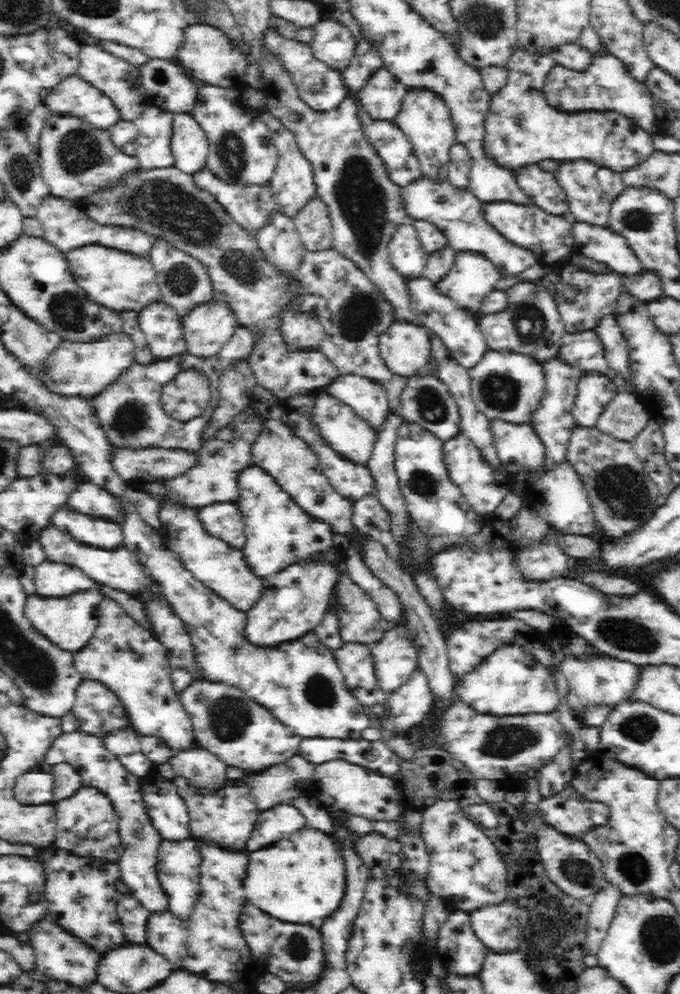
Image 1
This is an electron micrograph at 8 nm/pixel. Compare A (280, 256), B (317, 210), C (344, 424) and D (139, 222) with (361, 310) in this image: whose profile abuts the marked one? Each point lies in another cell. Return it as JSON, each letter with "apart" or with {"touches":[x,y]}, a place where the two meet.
{"A":{"touches":[299,261]},"B":{"touches":[318,249]},"C":"apart","D":{"touches":[329,360]}}

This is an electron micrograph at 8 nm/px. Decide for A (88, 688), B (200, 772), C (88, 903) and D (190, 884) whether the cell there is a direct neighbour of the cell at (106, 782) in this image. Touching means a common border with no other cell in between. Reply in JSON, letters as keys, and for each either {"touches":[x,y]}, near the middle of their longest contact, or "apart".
{"A":{"touches":[90,734]},"B":"apart","C":{"touches":[119,870]},"D":{"touches":[157,876]}}

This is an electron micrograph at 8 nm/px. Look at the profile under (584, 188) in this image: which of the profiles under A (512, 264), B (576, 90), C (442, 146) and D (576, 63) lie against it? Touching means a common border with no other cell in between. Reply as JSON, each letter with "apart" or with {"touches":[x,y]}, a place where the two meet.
{"A":"apart","B":"apart","C":"apart","D":{"touches":[581,158]}}

